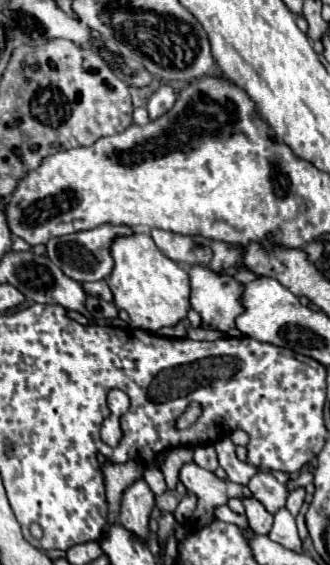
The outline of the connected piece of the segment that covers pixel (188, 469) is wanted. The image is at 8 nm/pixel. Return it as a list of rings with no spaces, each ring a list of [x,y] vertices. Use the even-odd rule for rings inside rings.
[[[194,461],[182,465],[180,481],[198,497],[198,507],[194,511],[194,523],[198,527],[208,525],[214,519],[212,507],[224,505],[230,497],[242,499],[242,495],[250,495],[248,487],[240,487],[232,481],[222,481],[214,473],[198,467]]]

